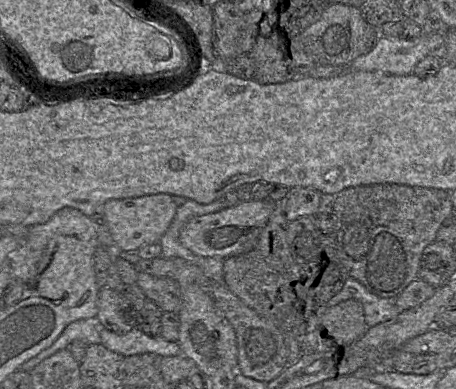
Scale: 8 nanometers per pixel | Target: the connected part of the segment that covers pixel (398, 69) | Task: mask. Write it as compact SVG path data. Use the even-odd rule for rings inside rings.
M425 35L413 40L380 36L375 47L352 61L348 69L404 76L411 74L427 55Z

